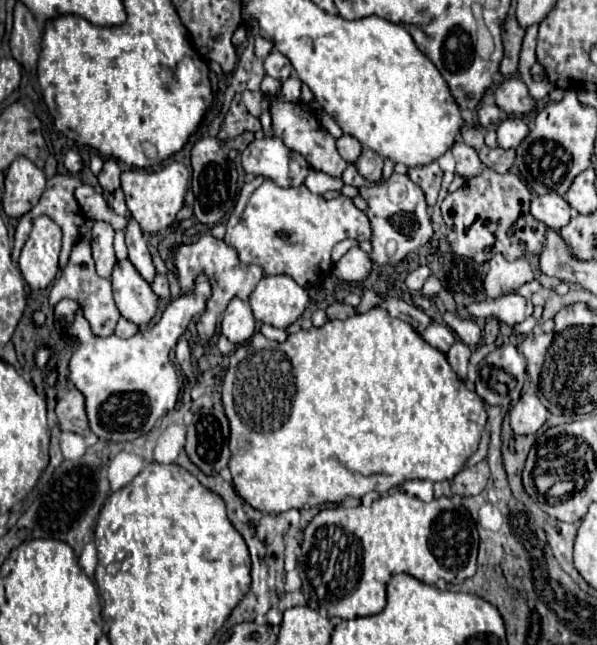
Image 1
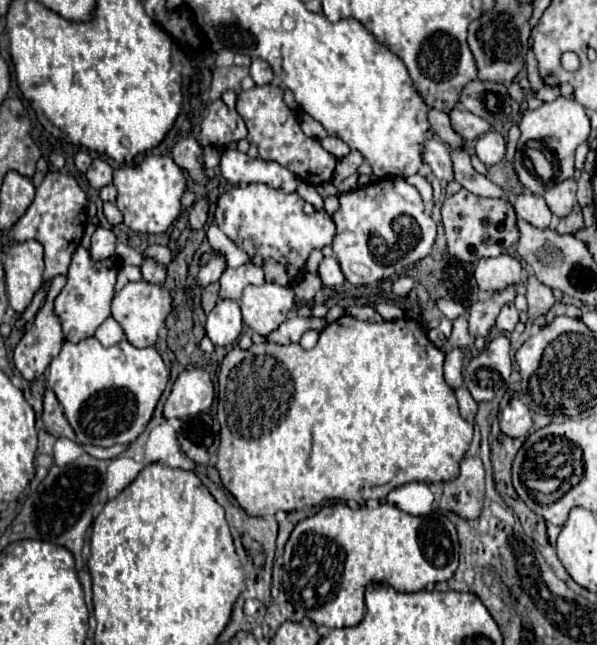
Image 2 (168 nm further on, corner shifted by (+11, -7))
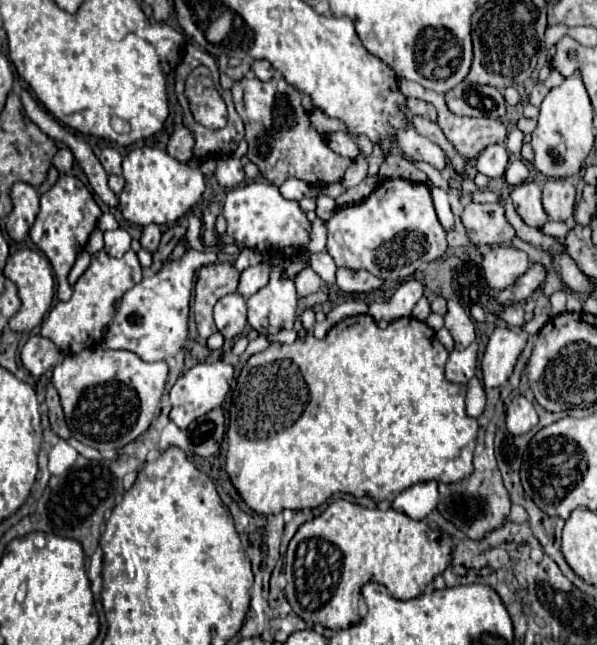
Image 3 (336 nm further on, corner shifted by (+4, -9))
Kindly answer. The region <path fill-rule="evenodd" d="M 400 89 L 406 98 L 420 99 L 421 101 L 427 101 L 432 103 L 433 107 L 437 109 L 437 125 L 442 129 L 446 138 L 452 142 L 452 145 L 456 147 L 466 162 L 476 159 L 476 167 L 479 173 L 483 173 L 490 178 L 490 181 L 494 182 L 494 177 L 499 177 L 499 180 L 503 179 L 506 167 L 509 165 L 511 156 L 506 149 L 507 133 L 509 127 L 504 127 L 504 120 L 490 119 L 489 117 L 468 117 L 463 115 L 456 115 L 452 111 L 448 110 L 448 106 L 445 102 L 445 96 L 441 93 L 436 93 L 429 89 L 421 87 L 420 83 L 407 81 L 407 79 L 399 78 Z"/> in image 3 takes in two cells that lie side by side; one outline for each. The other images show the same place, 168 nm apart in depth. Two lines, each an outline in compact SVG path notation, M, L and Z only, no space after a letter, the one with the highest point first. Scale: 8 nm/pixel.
M399 78L400 89L406 98L420 99L421 101L427 101L427 103L432 103L433 107L437 109L437 125L442 129L446 138L452 142L452 145L456 147L466 162L469 160L477 159L478 154L483 151L488 145L493 145L494 143L506 143L507 133L509 127L504 127L504 120L490 119L489 117L468 117L463 115L456 115L452 111L448 110L448 106L445 102L445 96L441 93L436 93L429 89L421 87L420 83L407 81L407 79Z
M494 143L493 145L485 147L483 151L478 154L475 165L479 173L487 175L490 181L494 182L494 177L499 177L499 180L503 179L510 159L511 156L506 149L506 144Z

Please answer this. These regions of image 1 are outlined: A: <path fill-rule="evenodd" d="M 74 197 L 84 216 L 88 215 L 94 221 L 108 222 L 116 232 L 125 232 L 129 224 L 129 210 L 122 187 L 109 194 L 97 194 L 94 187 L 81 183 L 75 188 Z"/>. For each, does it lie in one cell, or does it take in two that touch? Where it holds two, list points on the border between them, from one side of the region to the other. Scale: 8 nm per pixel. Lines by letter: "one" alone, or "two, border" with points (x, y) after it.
A: two, border (106, 194), (107, 205), (116, 213), (128, 216)

